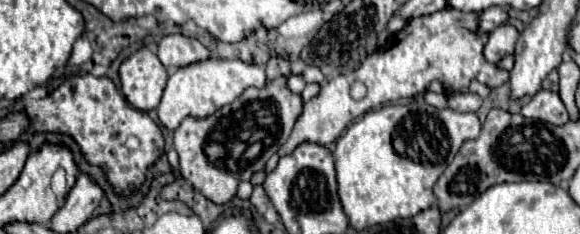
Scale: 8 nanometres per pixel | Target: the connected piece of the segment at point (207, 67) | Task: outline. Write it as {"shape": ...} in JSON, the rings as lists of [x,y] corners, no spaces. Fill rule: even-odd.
{"shape":[[[207,58],[201,62],[193,62],[183,68],[175,68],[169,72],[167,86],[163,90],[161,104],[157,108],[159,120],[165,128],[175,130],[183,118],[205,118],[211,116],[221,106],[233,102],[245,88],[265,86],[265,70],[257,64],[247,64],[241,60],[225,60],[225,58]]]}

